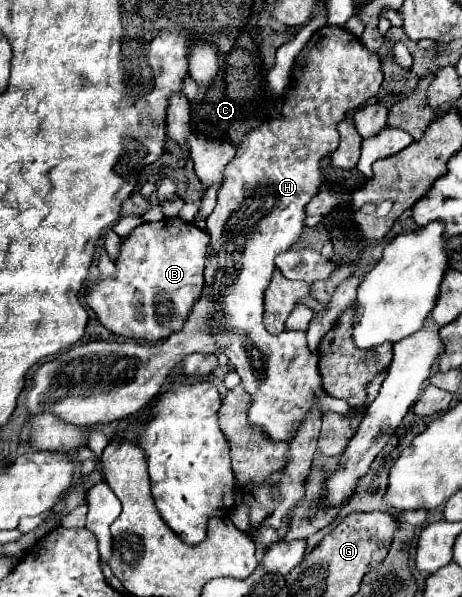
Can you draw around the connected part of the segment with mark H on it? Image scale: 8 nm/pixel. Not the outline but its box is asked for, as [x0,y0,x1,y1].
[27,26,383,442]

